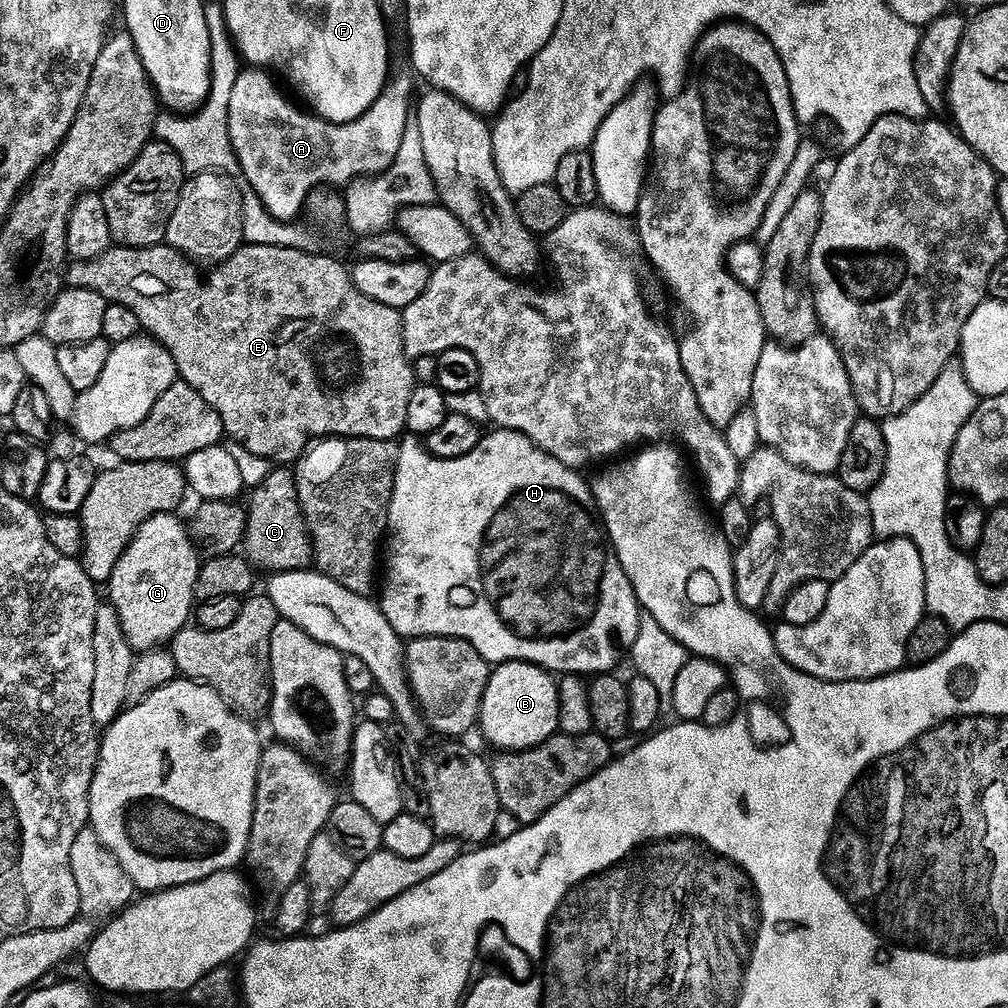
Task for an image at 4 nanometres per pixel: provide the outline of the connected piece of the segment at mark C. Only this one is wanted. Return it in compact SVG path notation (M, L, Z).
M273 467L250 494L252 497L246 500L248 521L242 541L242 552L247 561L257 569L265 568L268 574L308 568L313 563L312 539L298 502L293 469Z

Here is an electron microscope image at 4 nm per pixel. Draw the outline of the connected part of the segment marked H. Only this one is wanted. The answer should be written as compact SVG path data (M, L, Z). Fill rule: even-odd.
M499 426L485 431L481 435L478 446L470 450L470 454L462 454L462 458L438 458L431 456L424 447L421 437L416 434L404 434L399 437L396 449L396 473L392 497L388 507L388 527L386 529L386 552L388 548L388 565L382 568L382 584L384 589L378 595L378 603L382 614L390 622L390 626L401 638L417 636L458 636L461 640L469 640L482 654L482 658L498 665L503 660L525 660L537 664L553 674L608 674L620 659L625 659L631 649L634 638L638 634L638 626L642 609L636 602L632 583L626 578L622 566L618 562L616 552L608 541L608 532L600 519L600 510L596 507L596 499L592 496L589 481L580 477L577 469L558 462L550 454L546 454L528 436L509 428ZM484 544L484 561L480 564L480 547Z

